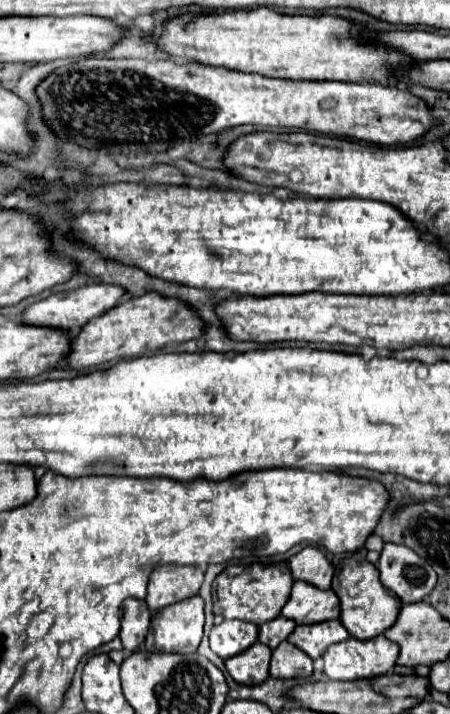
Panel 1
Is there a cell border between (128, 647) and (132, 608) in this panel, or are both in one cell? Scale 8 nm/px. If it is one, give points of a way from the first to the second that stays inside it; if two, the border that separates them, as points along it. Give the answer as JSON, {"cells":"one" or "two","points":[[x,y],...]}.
{"cells":"one","points":[[127,628]]}

